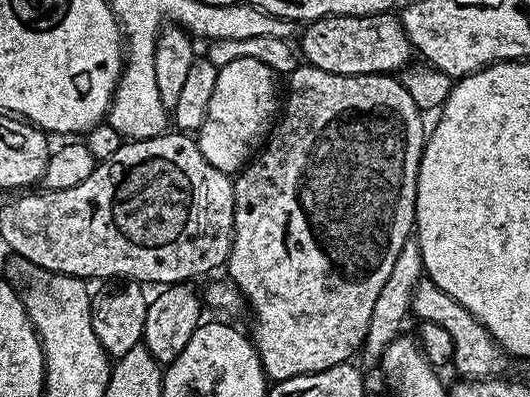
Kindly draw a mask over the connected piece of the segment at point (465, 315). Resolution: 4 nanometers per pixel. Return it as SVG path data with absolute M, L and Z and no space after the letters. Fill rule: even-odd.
M423 276L418 279L410 300L410 314L422 322L438 324L448 332L454 349L452 366L462 373L459 375L463 379L497 378L507 373L508 355L502 345L490 335L484 324L480 324L480 320L476 320L476 316L472 316L472 312L468 312L468 308L464 308L464 304L452 300L452 296L448 296L448 292L440 289L431 278Z

